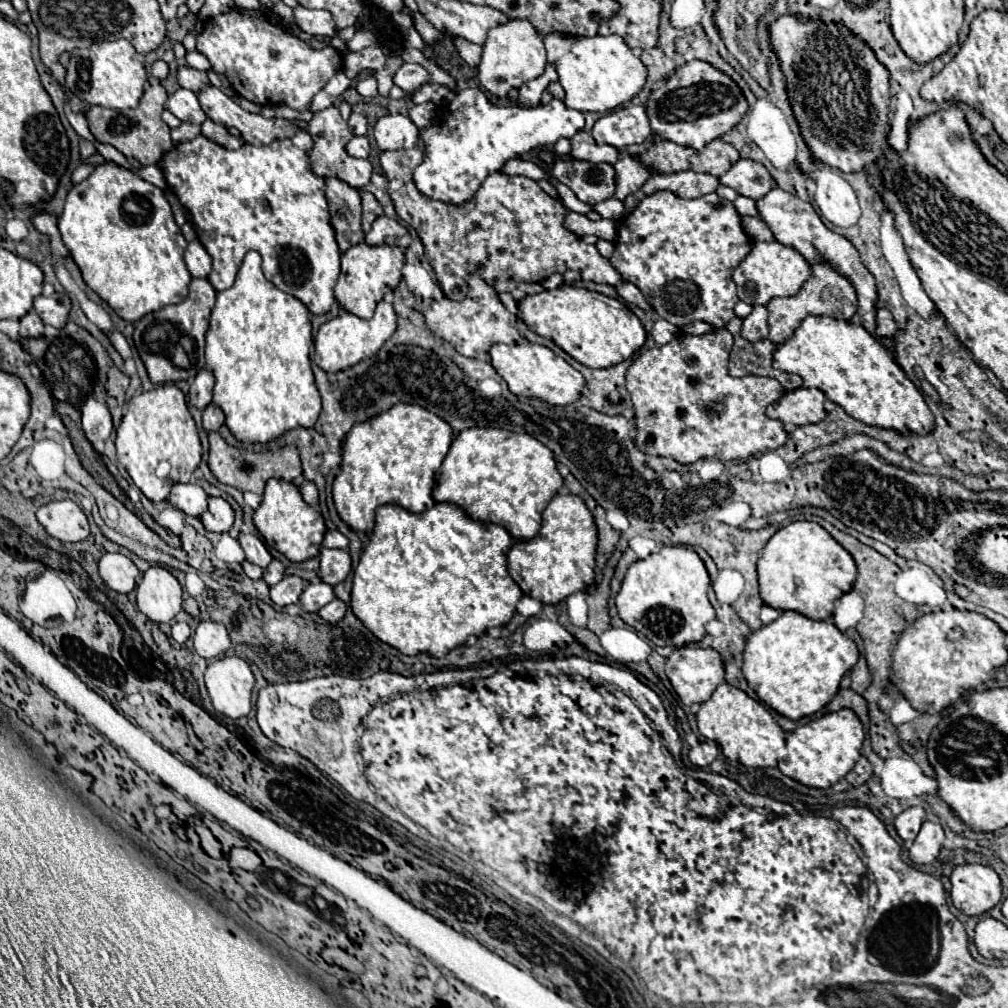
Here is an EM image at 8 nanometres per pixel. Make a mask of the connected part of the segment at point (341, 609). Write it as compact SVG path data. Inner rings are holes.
M334 598L330 604L326 604L324 608L320 608L318 614L320 614L322 620L326 620L326 622L330 622L330 624L336 624L336 622L340 622L340 620L344 618L344 614L346 614L346 604L344 604L342 600Z

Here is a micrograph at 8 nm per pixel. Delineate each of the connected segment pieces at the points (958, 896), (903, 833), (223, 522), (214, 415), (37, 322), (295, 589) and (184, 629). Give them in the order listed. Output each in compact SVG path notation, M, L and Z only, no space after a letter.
M964 864L950 874L952 904L966 916L980 916L994 908L1002 898L998 874L990 866Z
M908 808L902 814L898 814L894 820L894 826L896 826L900 838L906 842L912 842L916 838L916 834L920 832L924 816L926 816L924 808Z
M210 498L208 500L208 510L204 512L204 516L200 516L204 528L208 528L210 532L228 532L234 524L234 510L232 506L222 500L222 498Z
M210 404L208 408L204 408L204 428L206 432L212 432L212 430L218 430L222 424L224 424L224 412L216 406L216 404Z
M30 310L24 318L20 318L20 336L22 338L42 338L44 336L44 322L34 310Z
M284 576L284 580L280 580L280 584L270 588L270 598L276 606L288 606L288 604L296 604L300 594L304 590L304 580L298 576Z
M176 622L172 626L172 638L178 642L178 644L184 644L188 638L190 638L190 628L186 622Z

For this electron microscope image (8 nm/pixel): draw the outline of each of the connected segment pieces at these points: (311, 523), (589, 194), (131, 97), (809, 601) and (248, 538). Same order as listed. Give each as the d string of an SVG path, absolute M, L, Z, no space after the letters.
M280 478L268 480L260 508L254 512L254 524L264 536L264 540L292 562L304 562L308 558L318 556L326 534L326 524L320 512L304 502L294 482L286 482Z
M556 162L552 176L566 184L578 200L596 204L614 196L616 170L612 164L588 164L588 162Z
M128 40L100 42L92 44L86 50L76 50L68 64L66 86L72 94L88 104L98 104L104 108L124 110L136 108L146 84L146 68L140 60L140 54Z
M792 522L780 528L758 560L758 582L764 604L794 610L812 620L828 620L832 604L852 588L856 564L852 556L816 522Z
M240 534L238 538L244 554L246 554L246 560L260 566L260 568L266 568L270 562L272 562L272 556L270 552L266 550L266 546L262 544L262 540L254 534Z

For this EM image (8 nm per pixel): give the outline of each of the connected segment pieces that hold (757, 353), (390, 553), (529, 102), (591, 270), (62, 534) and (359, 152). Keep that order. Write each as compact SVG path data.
M734 318L726 324L726 330L734 336L734 346L730 352L730 376L770 376L776 378L786 390L796 390L802 386L802 378L796 374L788 374L782 370L772 368L772 348L774 342L760 340L760 342L748 342L740 336L742 320Z
M438 502L422 514L412 514L398 504L382 504L376 510L376 526L370 542L354 570L352 612L376 638L402 654L416 656L430 652L438 658L446 656L456 646L466 644L468 636L480 636L488 628L508 624L516 612L522 590L508 574L506 552L510 546L512 536L506 528L474 520L456 504Z
M548 64L544 76L540 76L536 80L530 80L528 84L522 84L520 86L520 90L518 90L518 102L522 106L538 106L540 104L540 98L542 98L542 92L554 80L556 80L556 72L552 72L552 66Z
M420 148L412 150L386 150L380 154L384 176L388 178L388 194L394 202L396 214L416 228L428 262L436 272L442 292L452 300L466 296L468 274L480 274L496 292L512 292L520 282L542 282L550 274L578 270L584 280L620 286L626 280L612 268L596 246L582 242L580 236L564 226L568 208L562 198L552 198L534 180L526 176L508 176L494 172L484 180L476 200L464 208L452 208L428 200L416 192L412 170L420 164Z
M72 500L50 502L36 512L38 522L46 532L60 542L80 542L90 536L90 526L84 510Z
M354 136L354 138L348 142L346 150L348 150L348 154L354 156L354 158L368 158L370 146L368 146L366 136Z

